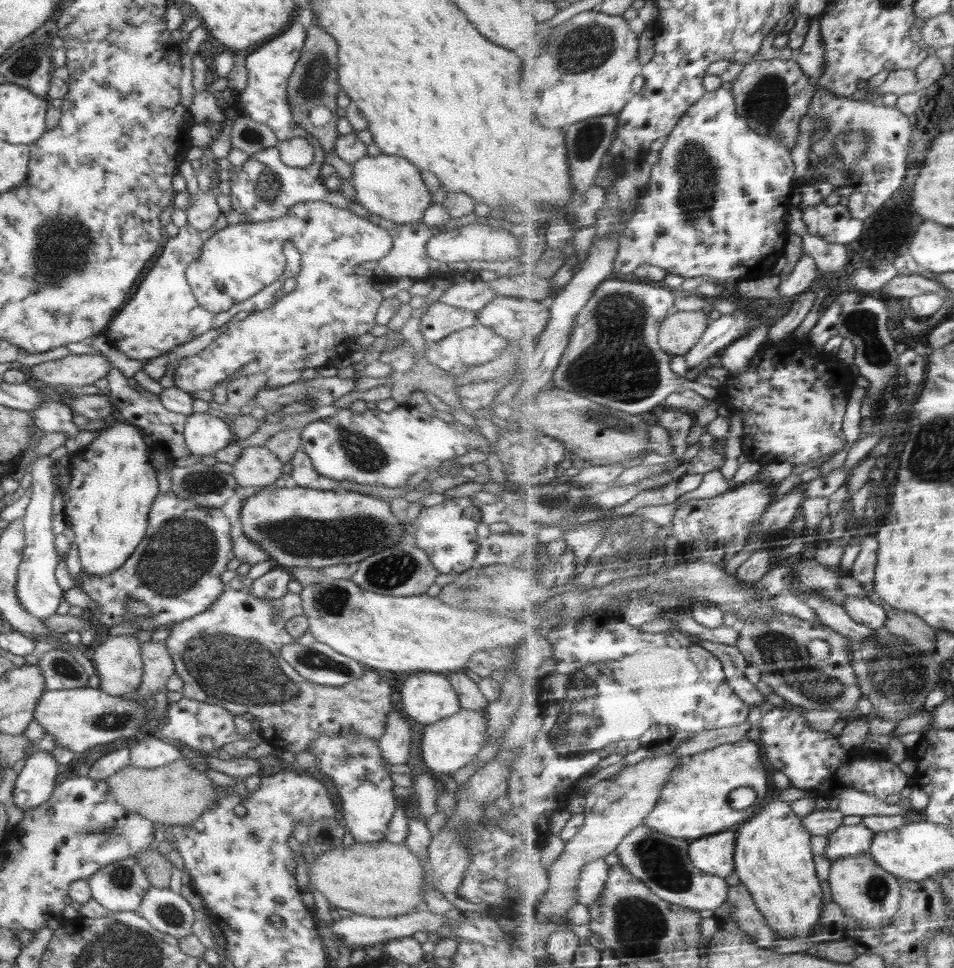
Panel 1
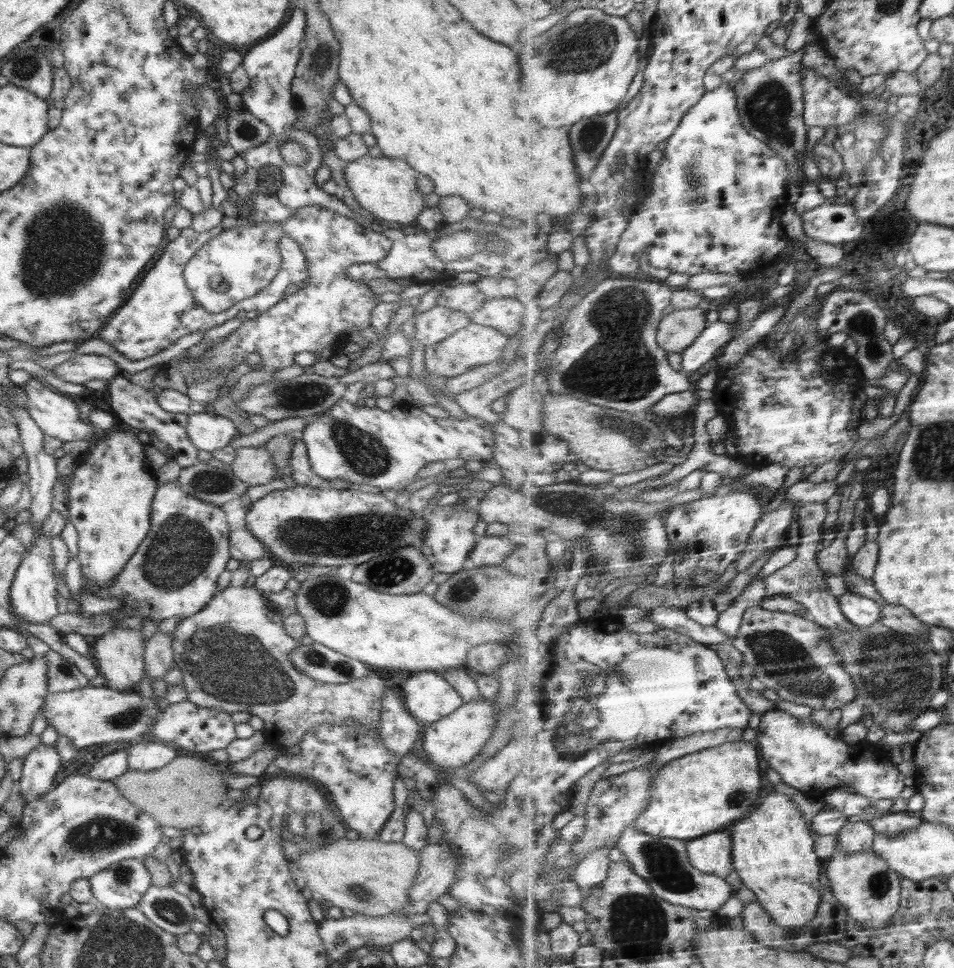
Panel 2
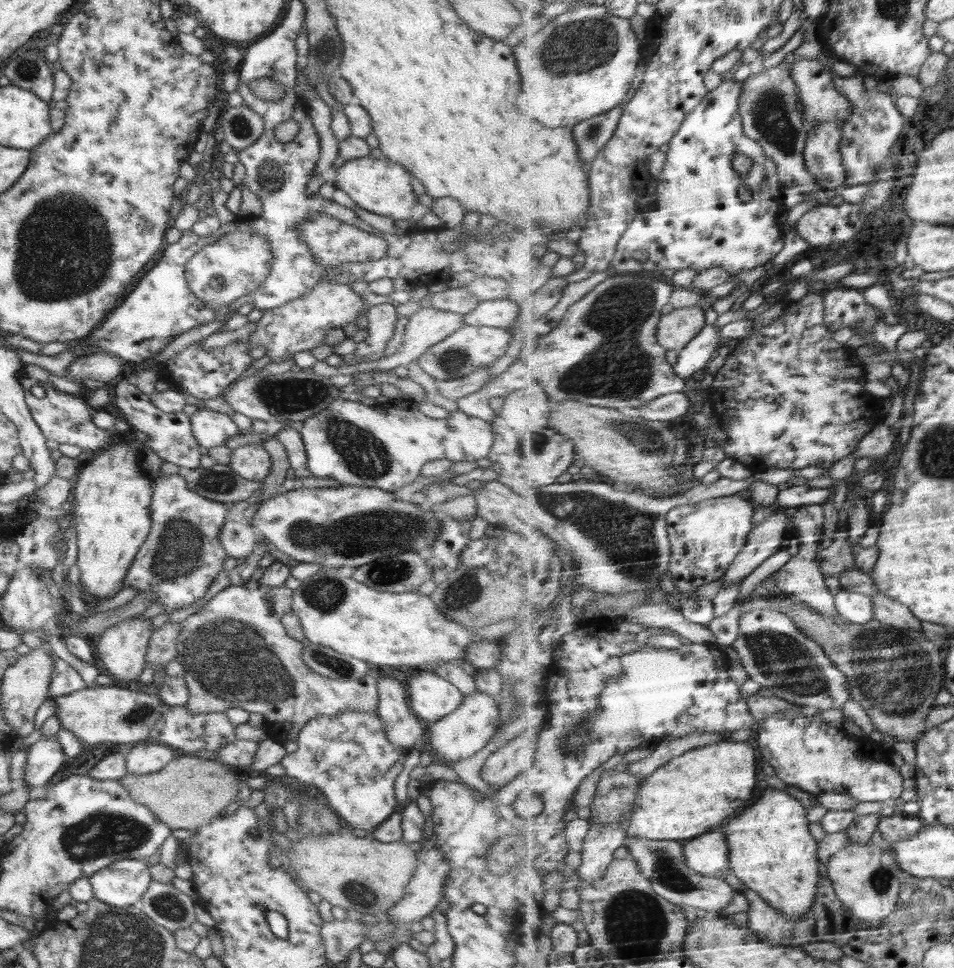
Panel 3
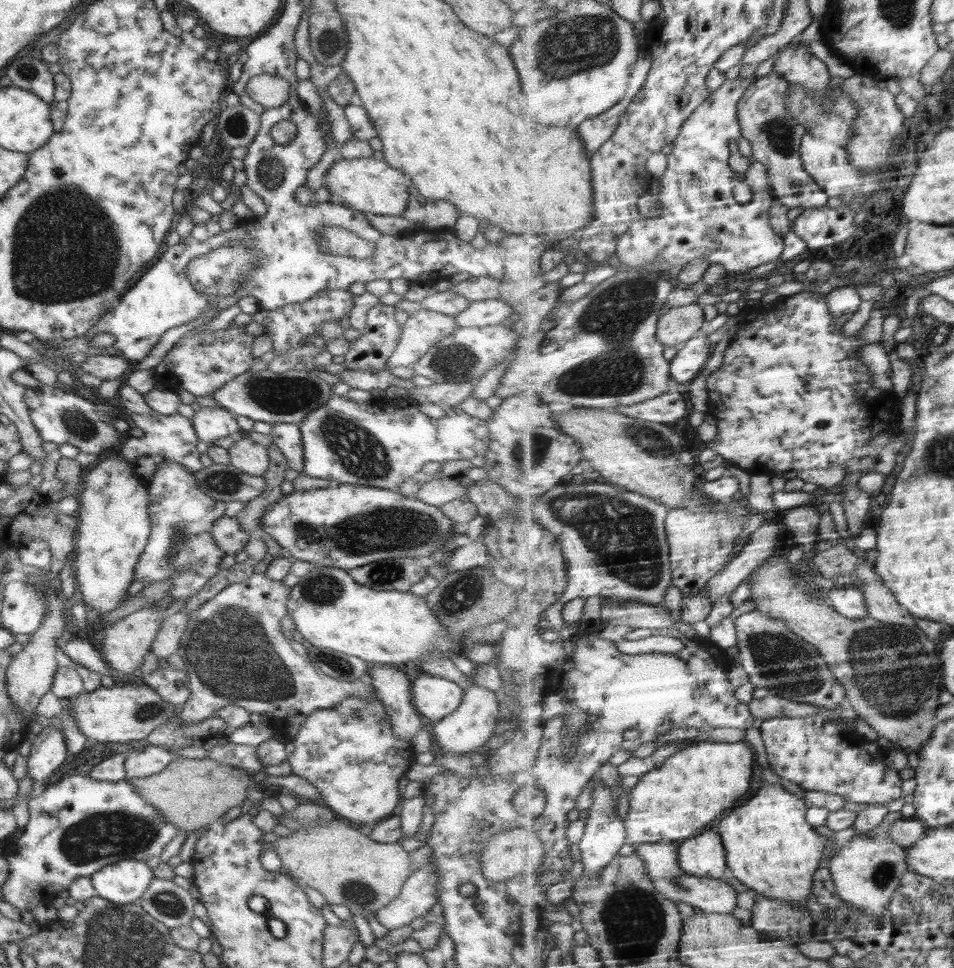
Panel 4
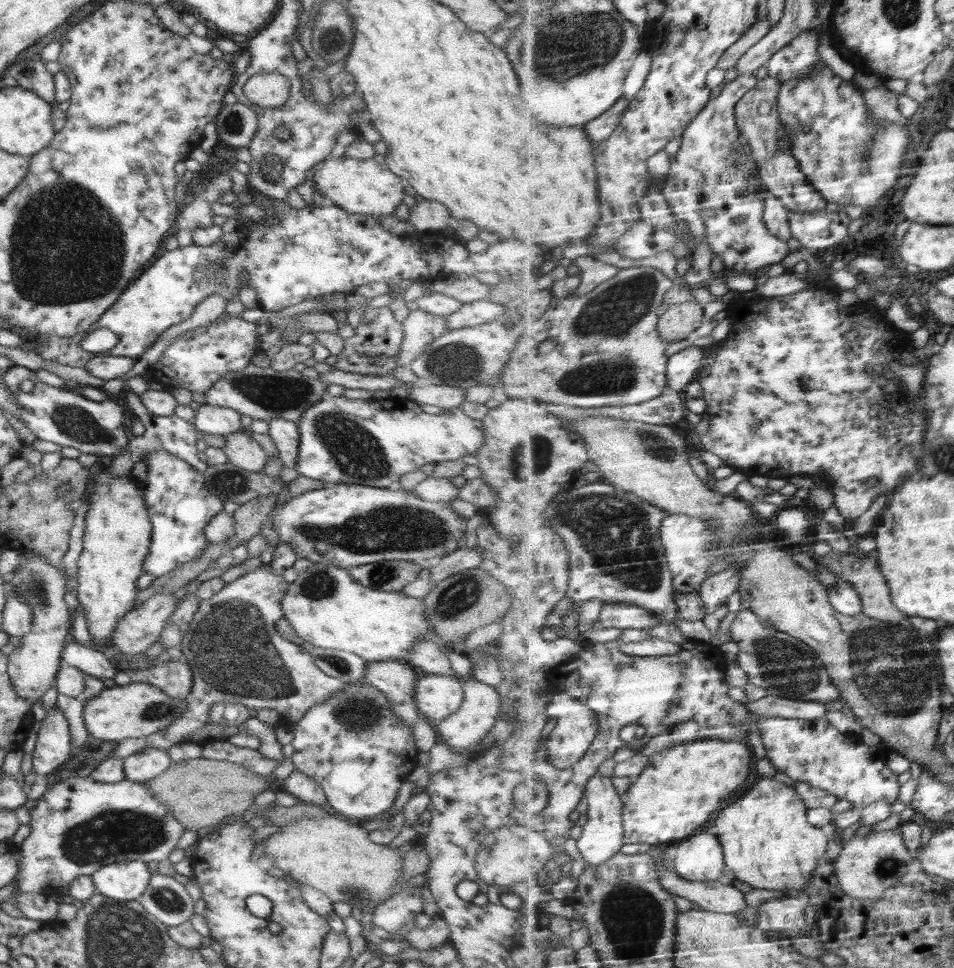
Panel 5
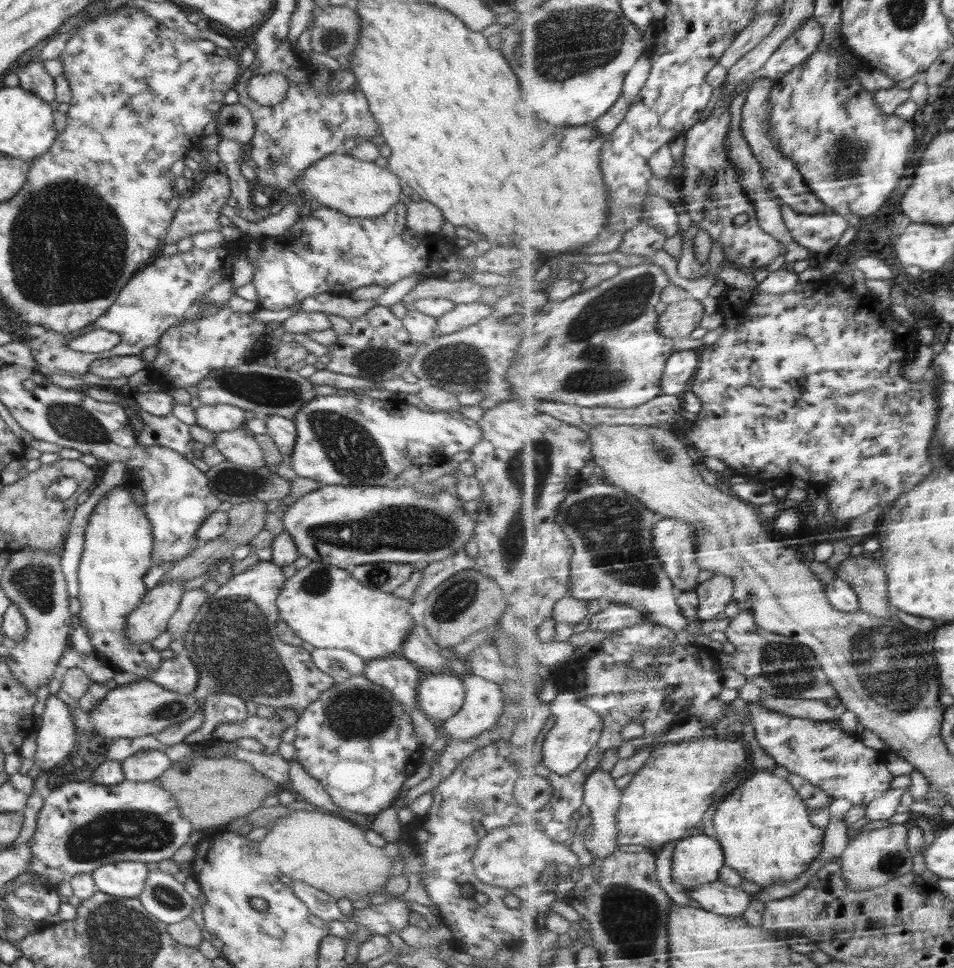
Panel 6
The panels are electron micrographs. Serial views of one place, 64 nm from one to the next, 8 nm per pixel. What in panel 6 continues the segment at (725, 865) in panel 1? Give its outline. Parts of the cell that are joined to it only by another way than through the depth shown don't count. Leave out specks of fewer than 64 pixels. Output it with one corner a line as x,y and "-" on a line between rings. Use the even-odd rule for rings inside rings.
706,834
681,839
673,852
673,881
683,890
697,890
720,881
721,871
726,865
725,848
718,838

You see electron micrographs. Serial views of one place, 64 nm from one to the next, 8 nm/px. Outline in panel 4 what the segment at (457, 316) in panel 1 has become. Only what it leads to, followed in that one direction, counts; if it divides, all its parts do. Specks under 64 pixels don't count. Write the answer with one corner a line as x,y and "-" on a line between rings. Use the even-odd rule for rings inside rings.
422,308
416,310
404,323
394,354
386,362
386,369
412,366
432,345
452,334
456,328
454,316

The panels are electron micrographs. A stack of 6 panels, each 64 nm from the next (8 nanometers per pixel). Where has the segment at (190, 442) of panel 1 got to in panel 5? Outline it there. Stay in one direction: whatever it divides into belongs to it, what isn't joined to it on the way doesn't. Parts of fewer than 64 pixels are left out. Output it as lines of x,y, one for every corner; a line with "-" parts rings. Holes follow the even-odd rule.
195,406
196,420
193,426
202,433
226,436
243,430
241,415
232,408
224,406

